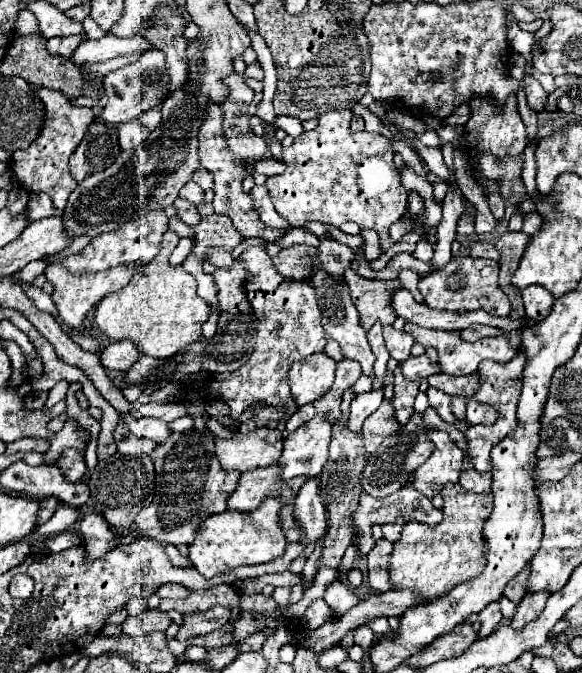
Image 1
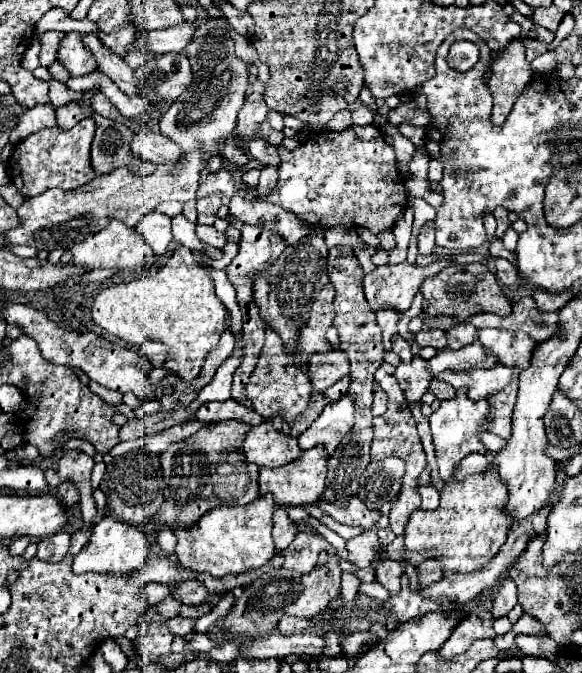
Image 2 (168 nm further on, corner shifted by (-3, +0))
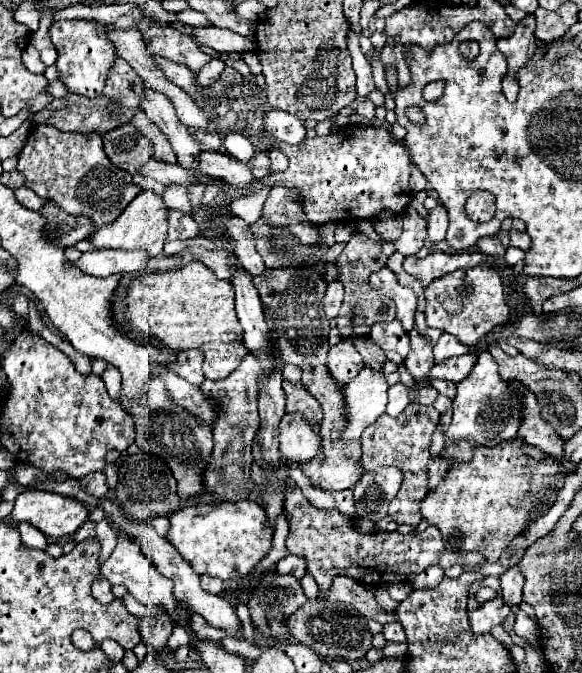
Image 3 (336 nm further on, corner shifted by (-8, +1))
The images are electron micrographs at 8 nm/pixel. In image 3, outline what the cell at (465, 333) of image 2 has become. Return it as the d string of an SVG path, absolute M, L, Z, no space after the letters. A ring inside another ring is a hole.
M447 332L437 340L435 348L433 348L433 354L435 354L435 362L441 362L441 360L447 360L451 356L459 356L459 354L465 354L469 352L471 348L461 344L455 336L449 336Z

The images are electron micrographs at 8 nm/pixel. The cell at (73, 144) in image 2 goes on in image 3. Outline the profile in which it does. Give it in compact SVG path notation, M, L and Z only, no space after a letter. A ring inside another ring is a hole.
M39 124L31 130L19 154L17 170L25 176L25 186L43 200L55 200L71 214L89 216L97 228L113 222L141 190L127 172L115 168L105 156L99 132L65 134L49 124Z

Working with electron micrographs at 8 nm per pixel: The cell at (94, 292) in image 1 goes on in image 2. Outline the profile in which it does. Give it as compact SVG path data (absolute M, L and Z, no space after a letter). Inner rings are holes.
M110 219L108 227L104 227L102 231L98 231L96 235L74 243L70 247L72 251L72 263L76 265L88 265L90 269L100 269L100 267L118 267L120 271L136 271L142 265L146 265L150 259L154 261L154 253L150 249L150 245L146 245L144 237L140 237L138 229L126 227L120 219Z

